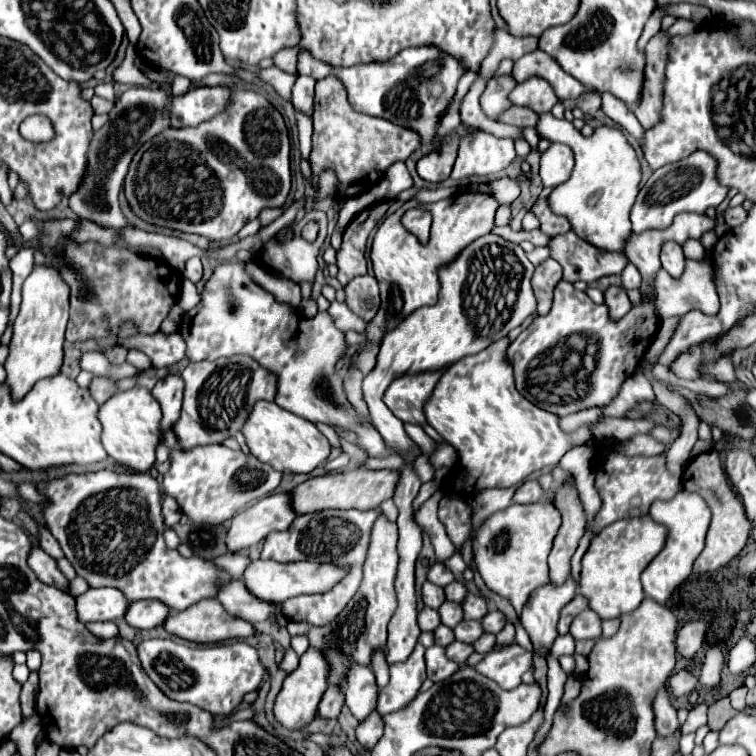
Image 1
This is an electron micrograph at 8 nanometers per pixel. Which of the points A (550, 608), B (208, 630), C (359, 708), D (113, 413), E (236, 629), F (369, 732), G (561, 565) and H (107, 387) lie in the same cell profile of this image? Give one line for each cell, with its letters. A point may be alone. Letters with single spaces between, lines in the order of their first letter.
A
B E
C
D
F
G
H

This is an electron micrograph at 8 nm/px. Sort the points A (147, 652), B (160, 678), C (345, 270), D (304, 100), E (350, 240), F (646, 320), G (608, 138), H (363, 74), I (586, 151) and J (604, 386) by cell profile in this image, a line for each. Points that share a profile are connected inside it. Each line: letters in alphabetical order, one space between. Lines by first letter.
A B
C E
D
F J
G I
H

